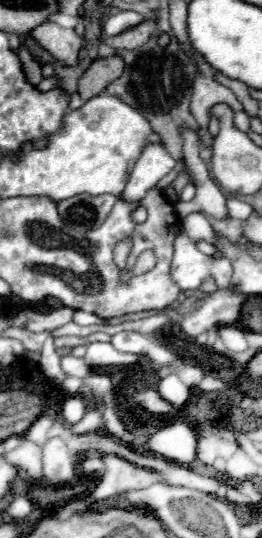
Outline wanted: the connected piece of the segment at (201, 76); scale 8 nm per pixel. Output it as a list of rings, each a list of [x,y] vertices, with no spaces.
[[[196,55],[196,63],[198,63],[198,75],[194,79],[194,93],[192,93],[192,113],[198,121],[200,129],[208,127],[208,109],[214,103],[230,103],[236,95],[220,85],[218,81],[214,81],[214,69],[200,57]]]

